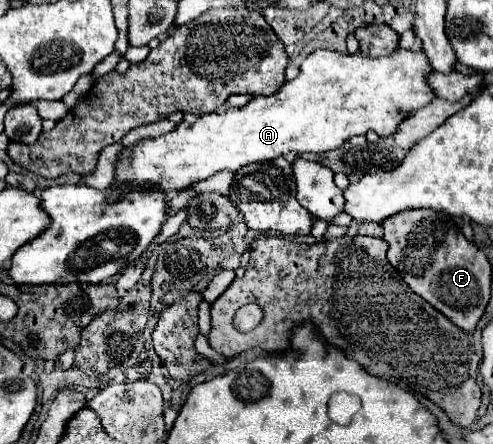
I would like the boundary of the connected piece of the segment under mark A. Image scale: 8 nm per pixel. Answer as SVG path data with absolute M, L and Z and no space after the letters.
M315 50L311 52L303 64L301 72L295 80L285 82L275 94L271 96L255 96L247 106L243 108L227 108L223 112L209 112L197 118L183 118L171 132L159 136L159 138L147 138L139 140L119 154L119 162L115 164L115 178L111 182L109 198L117 200L123 194L123 188L137 188L143 190L187 190L213 174L227 170L237 172L241 166L251 162L267 162L275 160L283 154L323 154L329 150L339 148L345 140L357 134L367 134L369 130L377 132L379 136L391 136L397 132L403 114L415 112L429 104L435 94L431 94L431 88L425 82L425 74L429 74L431 66L427 66L423 52L401 52L395 50L395 54L383 56L383 58L363 58L361 54L341 54L331 50Z

